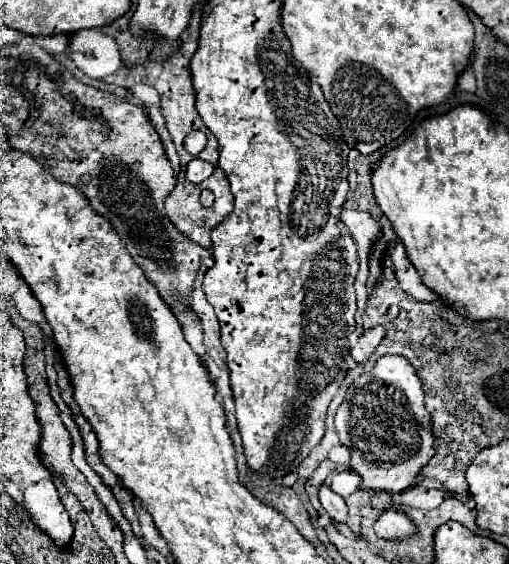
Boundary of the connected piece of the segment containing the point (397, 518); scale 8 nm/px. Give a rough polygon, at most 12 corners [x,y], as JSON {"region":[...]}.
{"region":[[389,509],[375,523],[375,533],[399,539],[415,533],[403,513]]}

